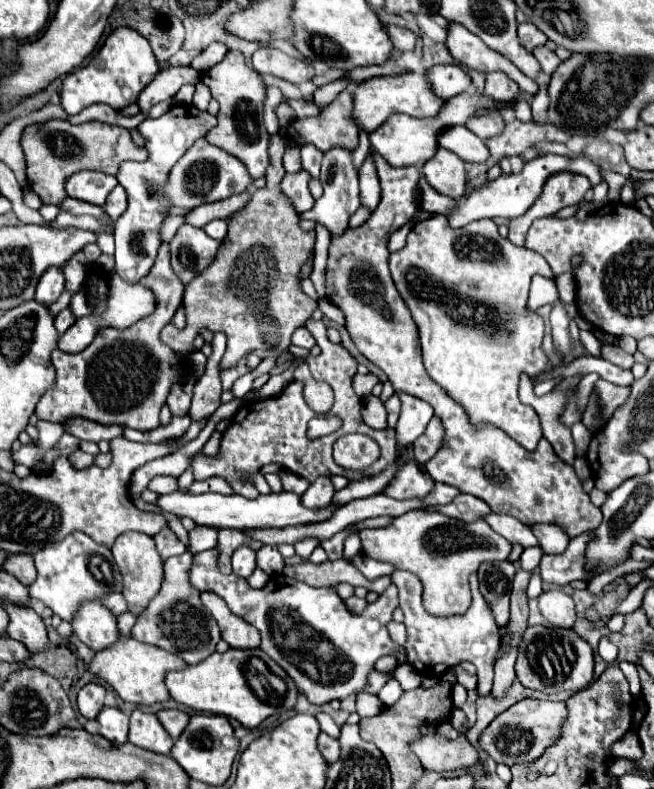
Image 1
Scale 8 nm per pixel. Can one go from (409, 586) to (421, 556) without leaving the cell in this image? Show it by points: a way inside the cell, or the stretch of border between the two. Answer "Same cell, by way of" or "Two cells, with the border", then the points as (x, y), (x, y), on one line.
Two cells, with the border (397, 570), (410, 571), (419, 577), (422, 583), (423, 604), (429, 613), (436, 616), (456, 615)

